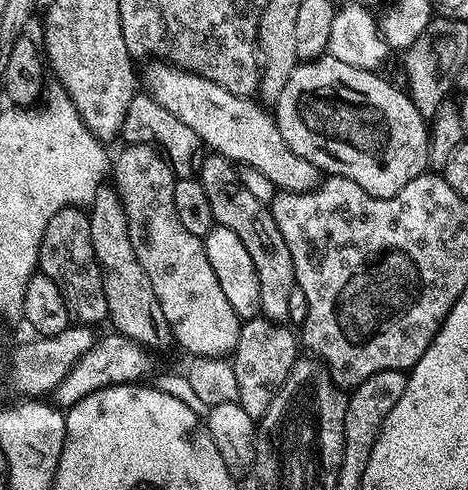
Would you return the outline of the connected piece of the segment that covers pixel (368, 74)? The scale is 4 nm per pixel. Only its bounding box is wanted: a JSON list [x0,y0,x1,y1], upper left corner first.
[275,55,429,199]

